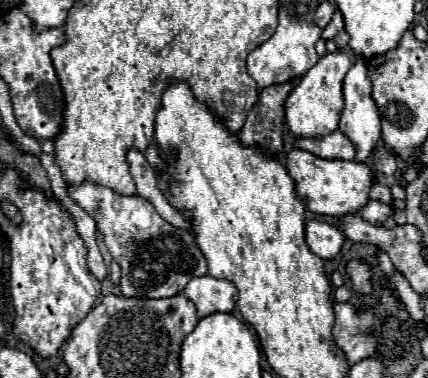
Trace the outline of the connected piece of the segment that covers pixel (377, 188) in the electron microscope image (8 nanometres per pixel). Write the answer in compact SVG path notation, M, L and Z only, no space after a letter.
M373 184L371 186L371 192L369 192L369 198L377 198L377 200L381 200L381 202L387 202L387 204L391 204L391 200L393 200L393 196L391 196L391 192L389 192L389 188L387 186L383 186L383 184Z

